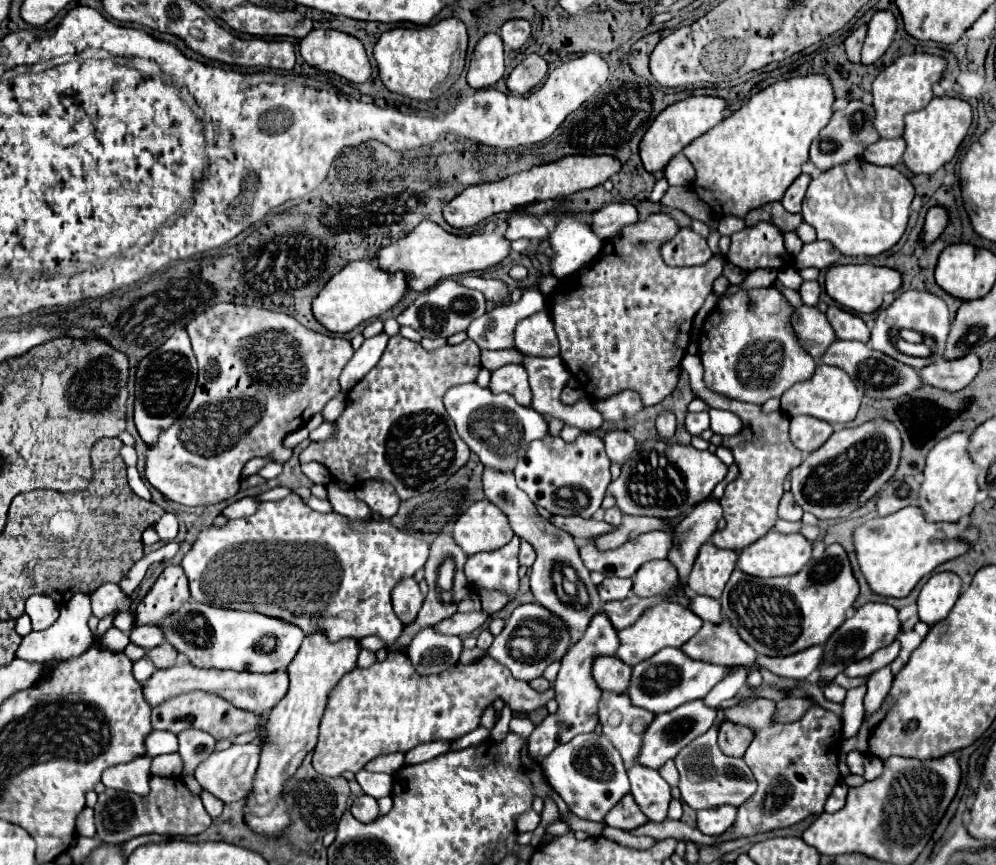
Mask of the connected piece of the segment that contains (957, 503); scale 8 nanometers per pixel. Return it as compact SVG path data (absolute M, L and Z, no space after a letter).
M958 431L958 433L944 437L944 441L936 443L936 447L928 453L924 481L920 487L920 503L918 503L924 509L924 513L928 515L928 519L958 521L974 509L976 493L980 491L978 481L976 481L980 467L976 463L972 463L968 445L970 445L970 433Z

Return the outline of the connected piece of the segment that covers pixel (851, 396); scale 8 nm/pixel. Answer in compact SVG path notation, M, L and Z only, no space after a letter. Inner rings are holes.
M818 365L816 373L802 383L792 385L792 389L788 389L782 395L782 411L790 417L796 415L810 415L816 419L822 419L834 427L840 427L844 423L850 423L860 407L860 391L856 389L856 385L852 383L852 379L848 379L846 371L840 371L832 365Z

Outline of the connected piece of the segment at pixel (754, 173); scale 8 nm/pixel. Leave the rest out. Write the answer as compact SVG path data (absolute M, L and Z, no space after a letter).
M826 75L792 77L758 91L744 107L684 149L696 169L692 189L718 217L744 217L750 209L780 201L786 187L802 173L810 143L832 119L832 105L834 87Z

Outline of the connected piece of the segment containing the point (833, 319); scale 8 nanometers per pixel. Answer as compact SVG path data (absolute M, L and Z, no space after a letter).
M830 307L826 311L826 317L834 327L838 339L852 339L852 341L864 341L864 343L870 339L870 329L866 327L860 315L854 315L840 307Z

